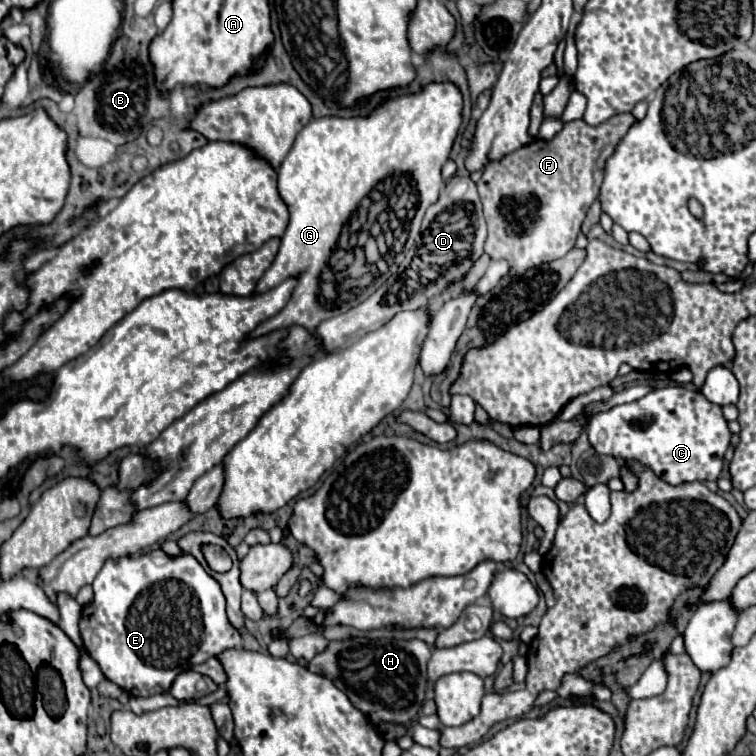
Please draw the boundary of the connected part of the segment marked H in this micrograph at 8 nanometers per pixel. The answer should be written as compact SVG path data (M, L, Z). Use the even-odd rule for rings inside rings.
M361 636L333 640L329 646L315 654L309 662L309 670L331 678L339 690L343 690L357 710L363 710L373 722L399 722L409 724L411 716L419 712L427 688L427 662L431 658L431 646L419 638L379 638L369 640Z

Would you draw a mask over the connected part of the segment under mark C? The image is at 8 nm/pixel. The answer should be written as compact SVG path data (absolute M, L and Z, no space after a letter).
M679 384L651 390L641 400L595 414L587 426L587 434L599 454L639 460L669 484L717 480L731 440L721 406L707 402L701 392Z

